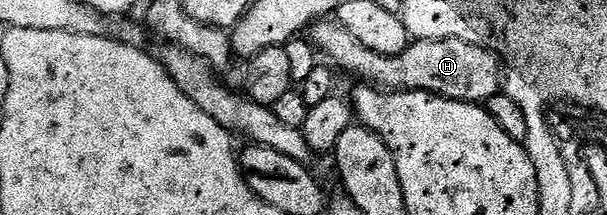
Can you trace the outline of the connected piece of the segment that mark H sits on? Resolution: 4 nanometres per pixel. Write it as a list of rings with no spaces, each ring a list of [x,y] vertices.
[[[331,18],[312,24],[309,36],[316,49],[322,55],[324,52],[328,56],[326,59],[340,73],[348,72],[364,85],[388,92],[431,92],[434,96],[457,102],[486,105],[489,98],[500,95],[505,84],[503,61],[488,48],[461,42],[461,38],[415,40],[408,43],[401,54],[382,56],[377,50],[369,50],[369,46],[357,42],[355,35],[349,34],[343,24]]]

